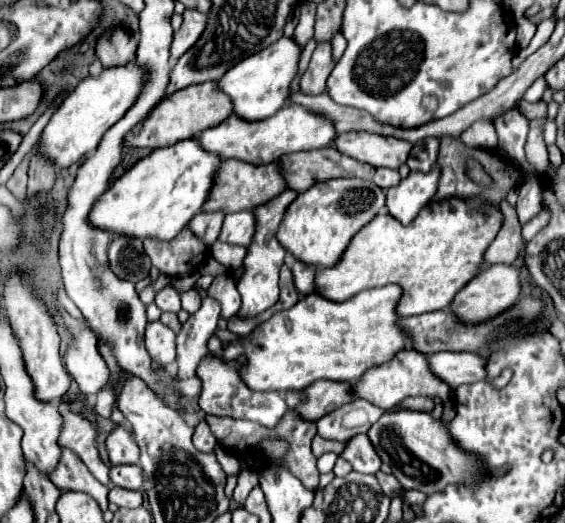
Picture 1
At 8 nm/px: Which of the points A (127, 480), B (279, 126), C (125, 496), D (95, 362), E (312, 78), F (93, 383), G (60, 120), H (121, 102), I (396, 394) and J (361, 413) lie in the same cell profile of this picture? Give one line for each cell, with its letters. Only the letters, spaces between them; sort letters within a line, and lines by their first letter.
A
B
C
D F
E
G H
I
J

